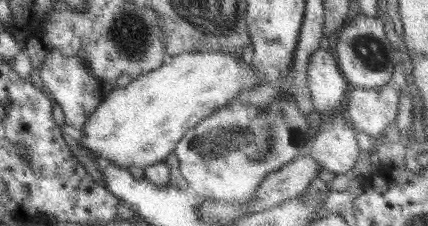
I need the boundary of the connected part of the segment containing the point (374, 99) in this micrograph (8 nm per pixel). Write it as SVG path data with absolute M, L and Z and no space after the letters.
M394 84L380 88L354 88L349 91L345 115L357 132L376 139L396 119L399 90Z

